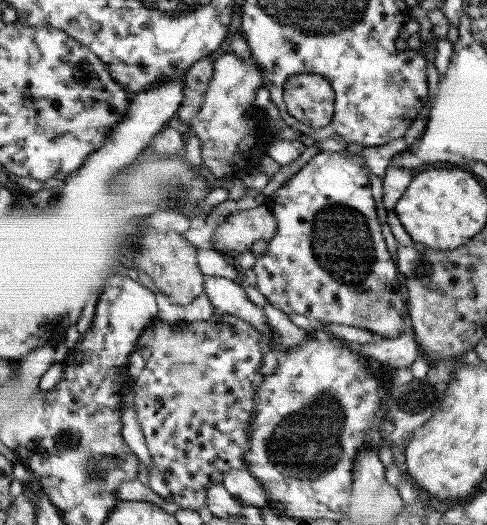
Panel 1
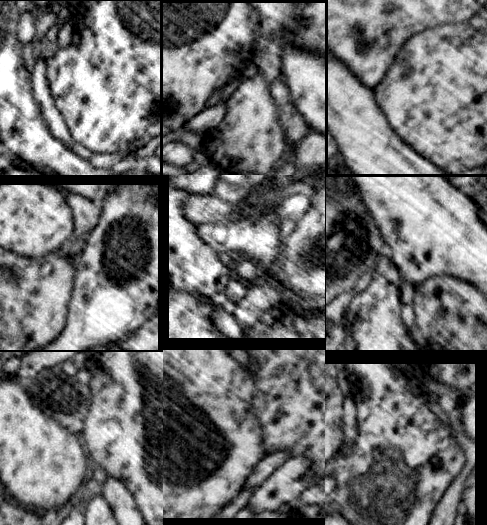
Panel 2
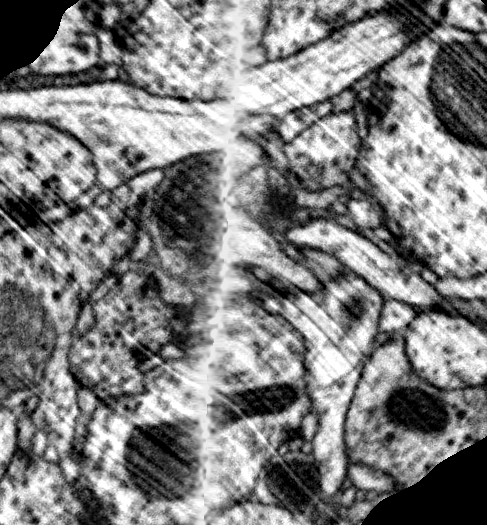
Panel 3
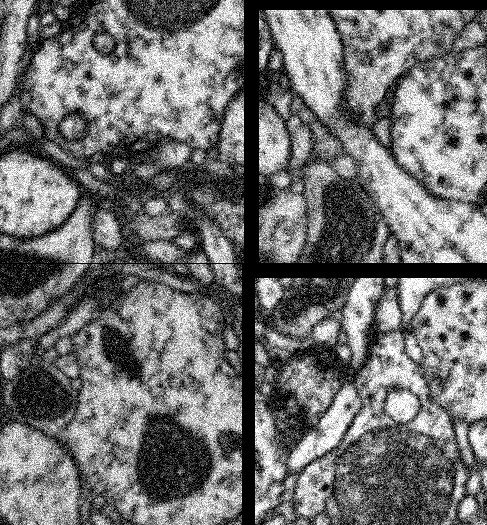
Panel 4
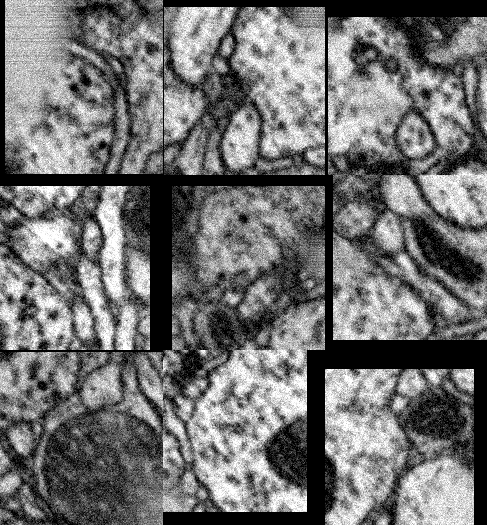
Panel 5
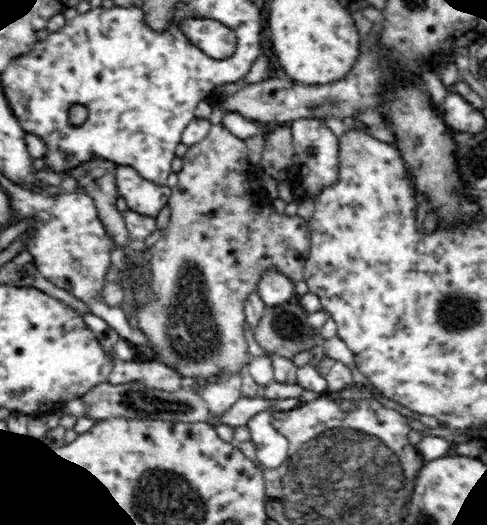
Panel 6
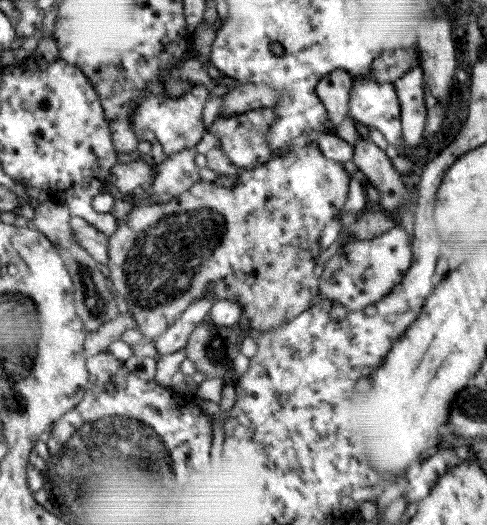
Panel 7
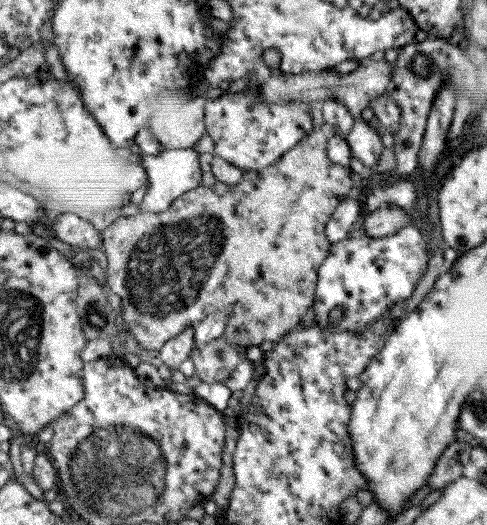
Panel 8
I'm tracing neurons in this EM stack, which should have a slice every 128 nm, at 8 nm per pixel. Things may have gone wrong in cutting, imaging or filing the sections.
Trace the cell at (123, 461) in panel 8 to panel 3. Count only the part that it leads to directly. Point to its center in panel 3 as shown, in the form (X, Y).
(8, 330)

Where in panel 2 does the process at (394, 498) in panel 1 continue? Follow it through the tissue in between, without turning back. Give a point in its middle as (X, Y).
(99, 521)

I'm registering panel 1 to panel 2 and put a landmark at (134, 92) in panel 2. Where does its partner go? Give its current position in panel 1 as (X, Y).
(347, 87)

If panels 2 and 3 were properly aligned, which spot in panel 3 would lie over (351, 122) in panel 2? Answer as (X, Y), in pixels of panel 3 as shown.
(255, 93)

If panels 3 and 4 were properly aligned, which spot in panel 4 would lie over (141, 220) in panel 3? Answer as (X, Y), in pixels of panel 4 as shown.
(361, 304)

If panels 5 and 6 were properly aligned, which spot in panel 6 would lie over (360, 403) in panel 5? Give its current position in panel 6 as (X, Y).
(418, 222)

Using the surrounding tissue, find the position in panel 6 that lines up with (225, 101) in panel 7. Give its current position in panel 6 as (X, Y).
(99, 188)

